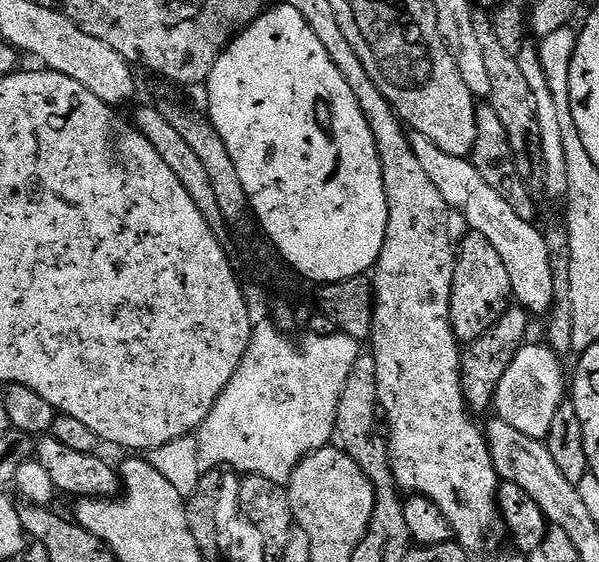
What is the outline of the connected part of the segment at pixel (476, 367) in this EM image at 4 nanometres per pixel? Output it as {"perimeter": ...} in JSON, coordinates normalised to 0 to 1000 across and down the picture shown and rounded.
{"perimeter":[[[865,543],[848,544],[840,559],[796,607],[778,612],[766,635],[766,669],[773,680],[773,703],[780,708],[781,733],[806,731],[821,722],[831,680],[843,667],[845,653],[856,642],[861,628],[880,601],[881,555]]]}

